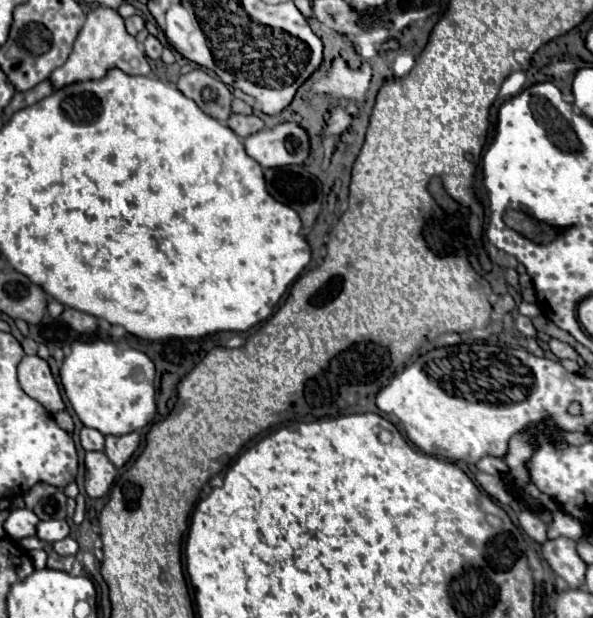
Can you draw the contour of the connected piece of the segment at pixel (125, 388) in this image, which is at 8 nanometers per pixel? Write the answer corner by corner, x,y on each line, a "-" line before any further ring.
76,341
72,345
72,353
62,363
60,379
62,379
64,391
72,403
72,409
78,415
78,419
86,427
92,427
92,429
100,431
102,435
114,435
114,437
128,435
132,431
146,427
156,415
154,363
142,351
118,349
114,343
108,343
108,341
92,341
92,343

